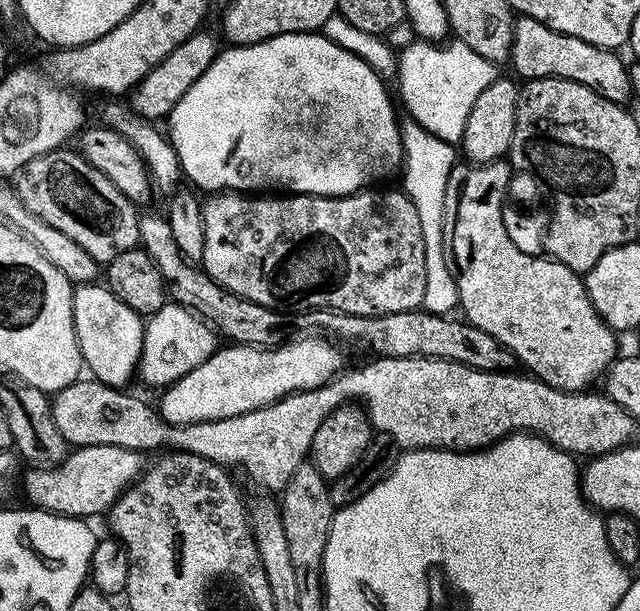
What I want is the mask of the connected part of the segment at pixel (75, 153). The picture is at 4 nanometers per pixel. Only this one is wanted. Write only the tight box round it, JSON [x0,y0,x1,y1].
[16,148,139,264]

